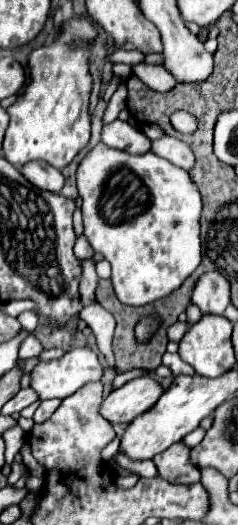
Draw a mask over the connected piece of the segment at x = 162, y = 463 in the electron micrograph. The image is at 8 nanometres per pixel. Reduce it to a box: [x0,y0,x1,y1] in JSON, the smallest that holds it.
[153,444,201,484]

